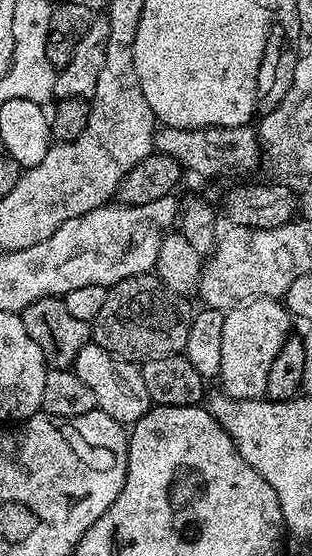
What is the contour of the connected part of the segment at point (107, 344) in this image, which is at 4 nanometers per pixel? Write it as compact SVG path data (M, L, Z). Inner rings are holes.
M154 273L122 279L121 282L110 285L100 313L91 321L92 343L101 346L106 352L112 353L120 360L138 364L151 361L153 358L180 355L187 349L189 332L192 330L192 318L195 313L189 303L191 302L186 297L169 291Z

